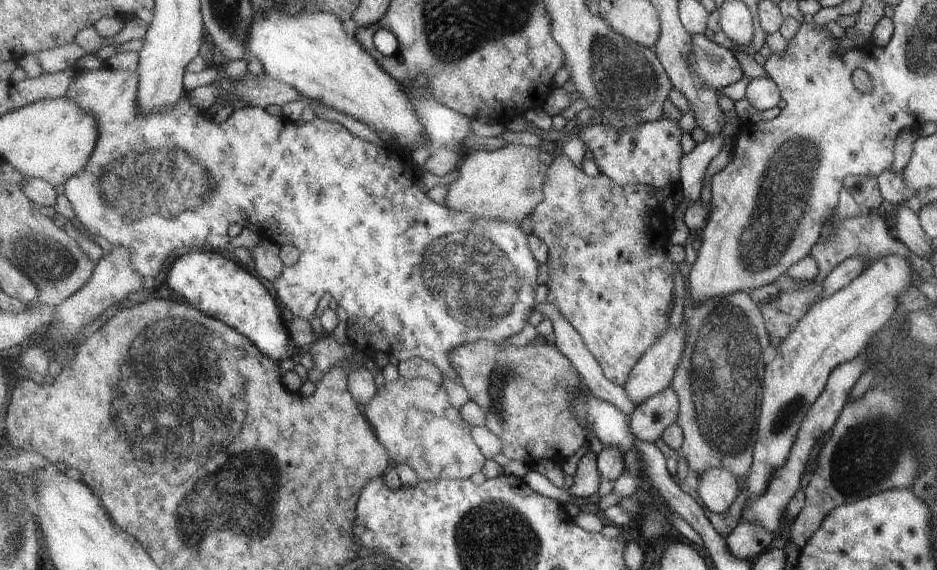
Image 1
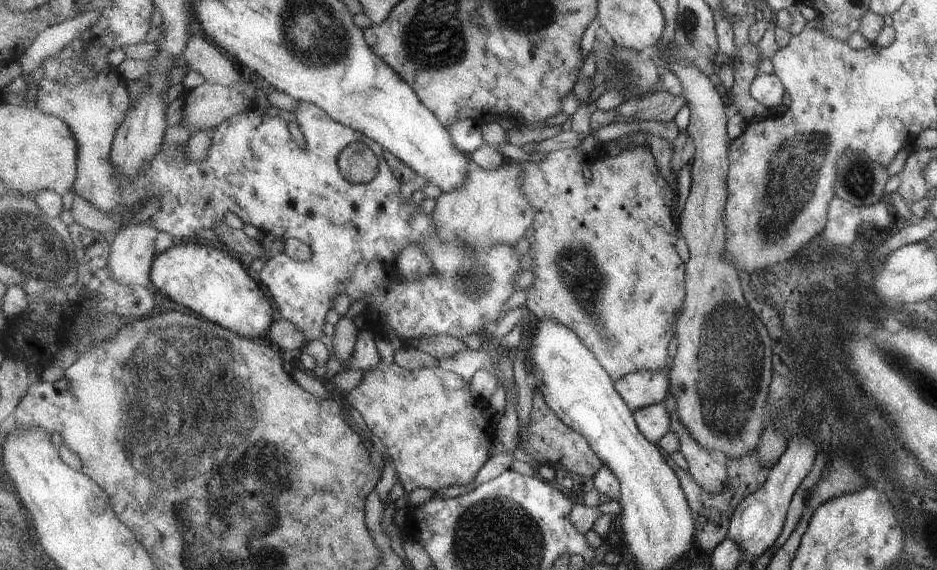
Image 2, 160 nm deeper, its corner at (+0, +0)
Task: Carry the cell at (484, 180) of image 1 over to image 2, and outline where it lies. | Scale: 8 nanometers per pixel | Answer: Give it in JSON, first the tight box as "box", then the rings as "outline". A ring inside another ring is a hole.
{"box":[432,158,538,251],"outline":[[[504,158],[495,172],[472,166],[466,185],[452,193],[441,194],[432,214],[438,227],[439,236],[444,241],[454,237],[466,243],[471,249],[485,251],[498,243],[515,245],[536,220],[538,211],[522,193],[524,181],[523,162],[517,163]]]}

